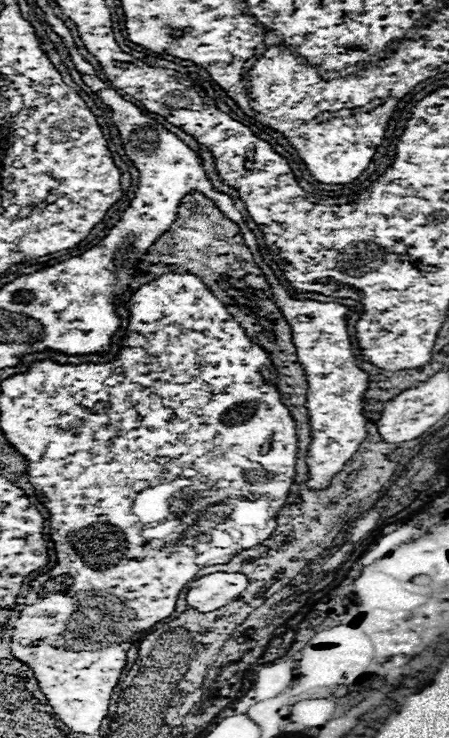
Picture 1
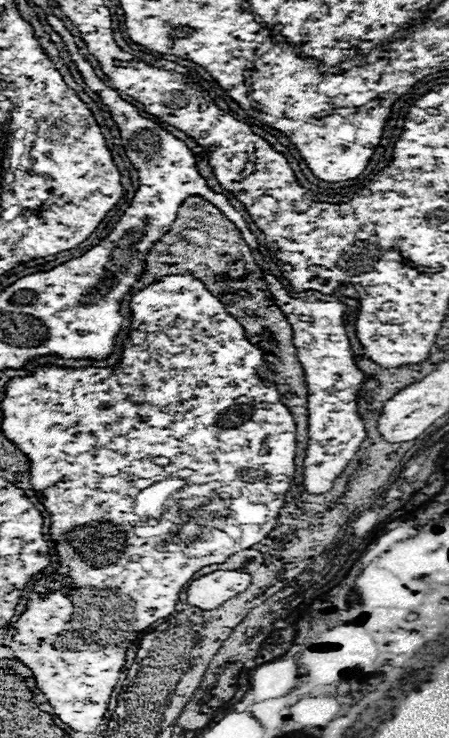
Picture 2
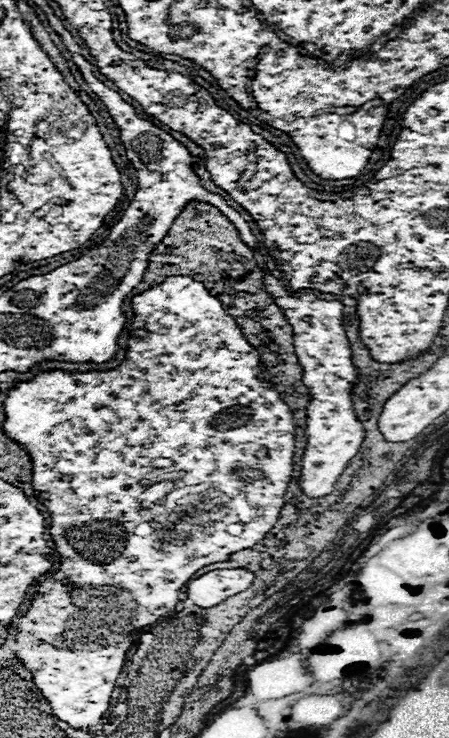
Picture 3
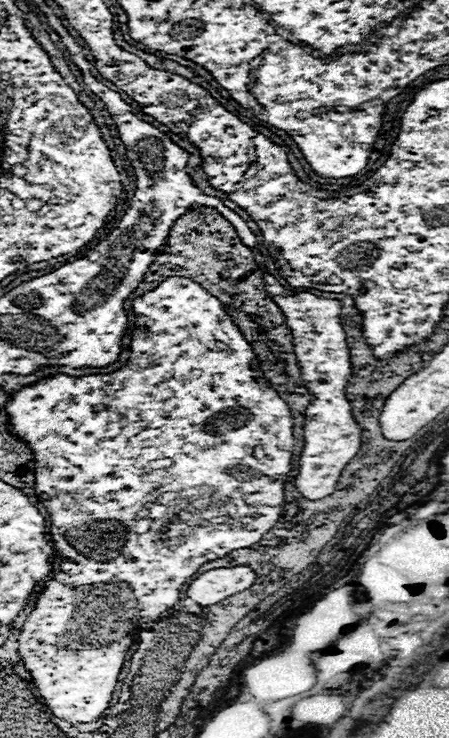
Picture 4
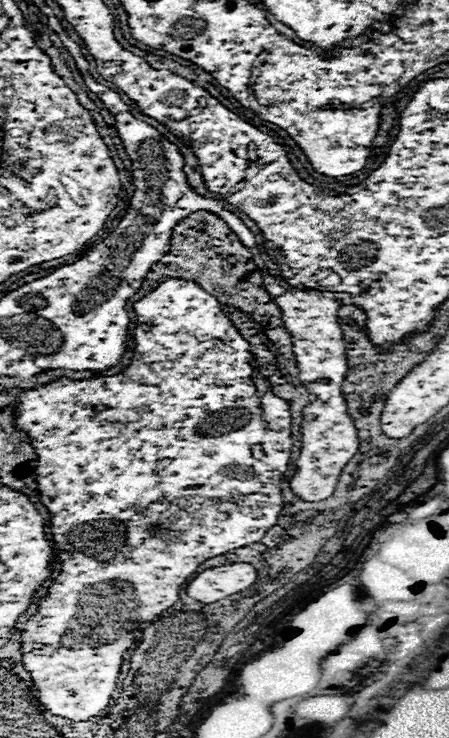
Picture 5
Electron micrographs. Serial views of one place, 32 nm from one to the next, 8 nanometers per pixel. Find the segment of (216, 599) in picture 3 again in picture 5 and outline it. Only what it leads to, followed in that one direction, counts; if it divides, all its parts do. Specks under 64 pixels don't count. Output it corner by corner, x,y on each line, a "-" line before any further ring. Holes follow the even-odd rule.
228,564
200,572
186,590
188,596
200,604
214,604
240,590
246,590
256,582
256,578
258,572
250,564

